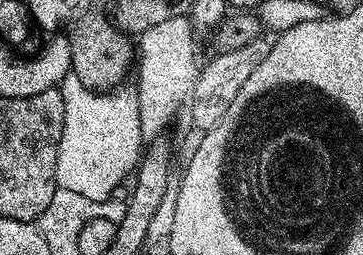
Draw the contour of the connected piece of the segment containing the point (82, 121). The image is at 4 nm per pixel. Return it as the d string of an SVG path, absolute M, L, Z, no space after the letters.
M74 76L64 78L61 89L65 116L55 157L56 187L78 192L96 204L103 204L122 184L123 177L136 169L144 153L145 137L138 100L130 89L100 92L81 84L81 80Z

